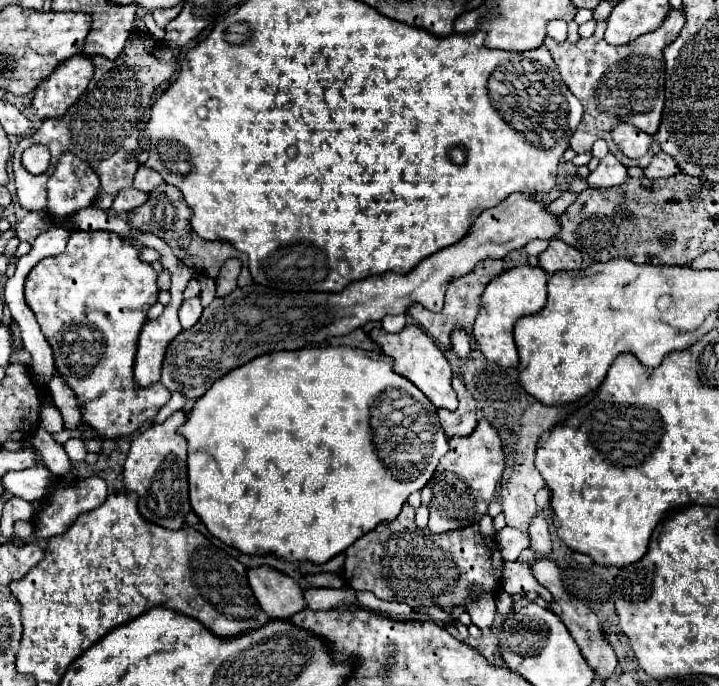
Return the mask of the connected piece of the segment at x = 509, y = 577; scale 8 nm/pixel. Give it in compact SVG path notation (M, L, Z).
M506 562L504 564L504 578L502 578L502 590L520 596L526 592L535 591L547 603L552 600L551 593L536 582L536 578L530 572L530 566L526 562Z

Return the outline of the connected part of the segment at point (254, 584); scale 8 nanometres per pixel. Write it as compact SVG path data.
M270 566L250 570L248 582L262 610L270 618L290 618L296 612L308 608L304 590L292 578Z

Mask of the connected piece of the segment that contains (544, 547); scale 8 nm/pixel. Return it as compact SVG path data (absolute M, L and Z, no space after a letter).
M536 514L536 516L530 520L528 534L530 534L530 540L532 540L532 550L534 550L538 556L548 556L550 550L552 550L552 544L550 544L548 522L546 522L546 518L544 518L542 514Z

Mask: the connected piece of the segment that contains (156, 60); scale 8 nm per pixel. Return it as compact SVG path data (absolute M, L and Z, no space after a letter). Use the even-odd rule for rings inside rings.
M132 34L126 42L124 54L118 60L110 62L102 56L94 56L92 64L96 70L86 94L82 94L62 118L44 120L40 128L30 134L30 142L50 148L52 164L58 162L62 152L72 152L90 164L90 168L100 178L100 190L94 202L96 208L108 212L118 190L132 186L138 164L134 160L126 160L124 156L130 150L138 150L138 138L148 124L150 108L156 96L162 94L158 90L174 76L178 68L178 54L180 50L170 50L152 36Z

